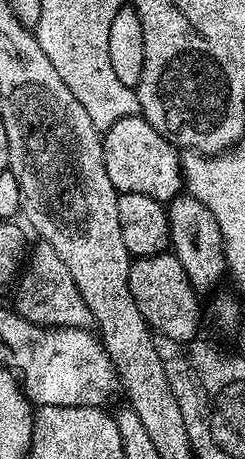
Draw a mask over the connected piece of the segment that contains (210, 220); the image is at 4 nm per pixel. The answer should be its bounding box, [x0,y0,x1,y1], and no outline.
[166,195,227,295]

